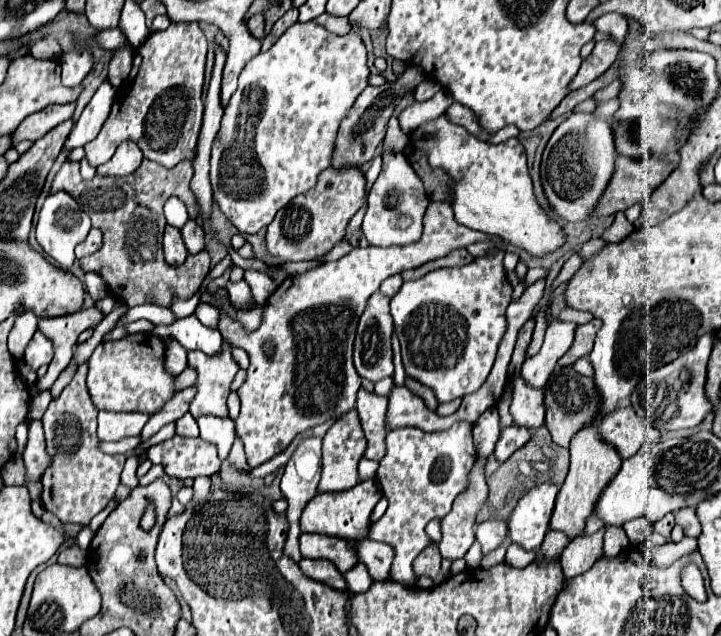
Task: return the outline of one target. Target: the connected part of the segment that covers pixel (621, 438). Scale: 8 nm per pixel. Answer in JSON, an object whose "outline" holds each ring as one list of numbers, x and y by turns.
{"outline":[[632,407,618,409,602,419,598,425,598,435,602,441,610,443,622,459,628,459,644,443,648,421,638,417]]}

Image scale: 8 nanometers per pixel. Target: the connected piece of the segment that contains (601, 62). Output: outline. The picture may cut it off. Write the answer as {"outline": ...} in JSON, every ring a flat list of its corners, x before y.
{"outline":[[600,41,600,43,596,43,594,51,582,61,582,67,580,67,578,75,570,83,570,91,592,83,602,73,606,73,610,69,610,65,616,61,618,49,620,49,620,45,616,41]]}

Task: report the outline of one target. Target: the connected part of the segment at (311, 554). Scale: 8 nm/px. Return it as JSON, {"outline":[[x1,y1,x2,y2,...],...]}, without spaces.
{"outline":[[302,533,300,551,302,551,302,557,308,557,308,559,332,561,342,573,350,571,358,563,356,541,352,539,346,541,330,535,320,535,320,533]]}

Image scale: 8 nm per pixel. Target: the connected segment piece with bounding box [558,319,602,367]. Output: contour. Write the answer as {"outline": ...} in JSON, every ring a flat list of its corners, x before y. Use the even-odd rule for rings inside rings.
{"outline":[[592,319,590,323,586,325,580,325,576,329,576,339,574,339,574,345,570,347,570,351,558,361,562,367,568,367,568,365,574,365,574,361,578,361,580,357,586,357,590,351,592,351,592,345,594,345,594,337,600,329,602,321,600,319]]}

